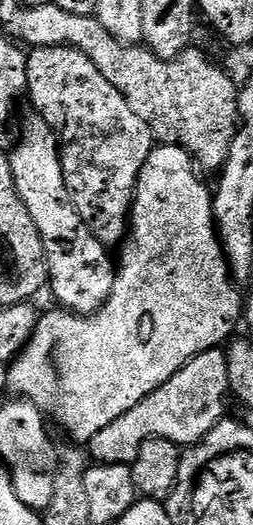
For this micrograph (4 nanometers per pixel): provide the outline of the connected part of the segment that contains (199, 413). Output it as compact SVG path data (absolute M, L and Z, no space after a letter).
M222 347L205 350L205 354L197 354L197 358L193 358L184 368L177 370L177 374L173 374L173 378L169 378L169 382L165 382L160 388L153 390L153 394L149 394L141 402L137 402L137 406L133 406L133 410L121 414L121 418L117 418L117 422L109 422L109 426L105 426L105 430L93 434L93 438L85 445L86 451L95 464L132 465L143 443L153 438L165 438L180 446L196 444L219 420L228 415L227 396L229 400L230 392L226 351Z

